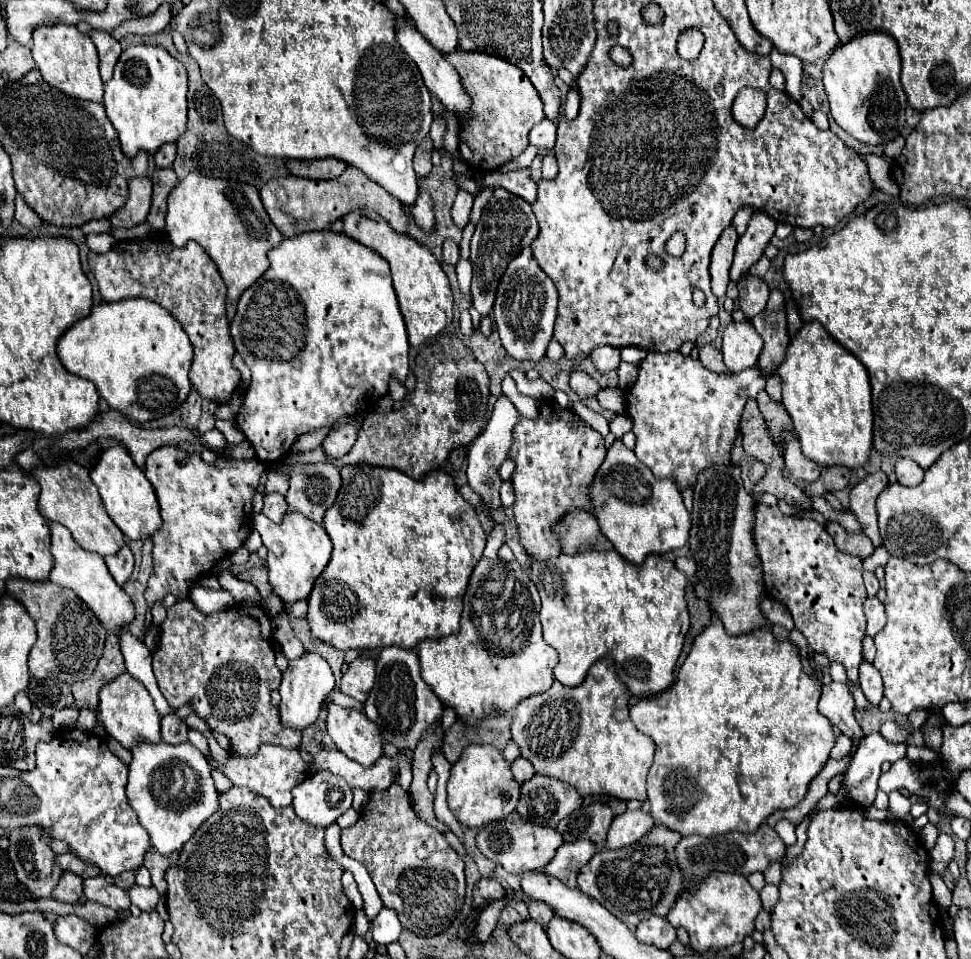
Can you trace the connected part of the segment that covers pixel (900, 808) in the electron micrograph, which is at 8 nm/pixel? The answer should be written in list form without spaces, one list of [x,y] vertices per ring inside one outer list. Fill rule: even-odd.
[[[893,791],[888,796],[890,808],[896,818],[902,819],[910,813],[912,803],[909,798],[903,796],[898,791]]]

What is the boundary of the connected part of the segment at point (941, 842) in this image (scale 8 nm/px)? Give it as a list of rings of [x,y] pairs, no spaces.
[[[939,833],[935,847],[929,851],[931,859],[929,859],[929,869],[935,873],[943,873],[943,869],[949,865],[949,861],[953,859],[953,851],[955,851],[955,843],[953,837],[947,833]]]

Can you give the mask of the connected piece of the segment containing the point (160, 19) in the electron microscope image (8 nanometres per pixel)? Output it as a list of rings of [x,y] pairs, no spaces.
[[[164,3],[149,16],[127,21],[109,33],[117,40],[121,40],[129,34],[155,35],[164,30],[170,20],[171,5]]]

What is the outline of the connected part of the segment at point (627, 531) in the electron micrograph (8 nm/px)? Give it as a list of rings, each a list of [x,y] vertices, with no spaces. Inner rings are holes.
[[[617,439],[607,451],[607,457],[595,477],[595,485],[591,487],[591,499],[591,513],[599,519],[603,535],[631,563],[643,563],[649,553],[663,555],[687,543],[691,515],[683,505],[679,485],[673,479],[655,477],[621,439]]]

